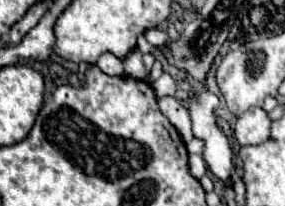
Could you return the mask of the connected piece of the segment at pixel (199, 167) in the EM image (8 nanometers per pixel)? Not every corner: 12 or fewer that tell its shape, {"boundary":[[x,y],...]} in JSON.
{"boundary":[[189,156],[189,170],[195,178],[207,172],[203,156]]}

